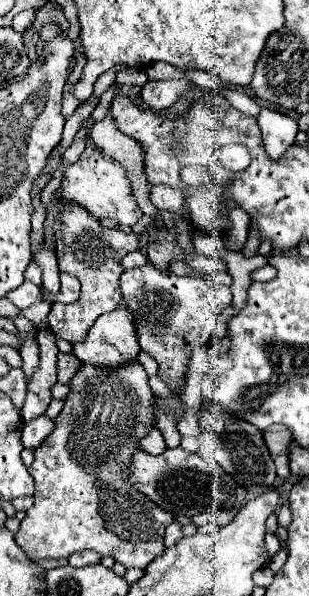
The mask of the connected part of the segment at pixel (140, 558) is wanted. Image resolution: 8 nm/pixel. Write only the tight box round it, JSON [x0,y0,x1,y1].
[16,363,174,569]

